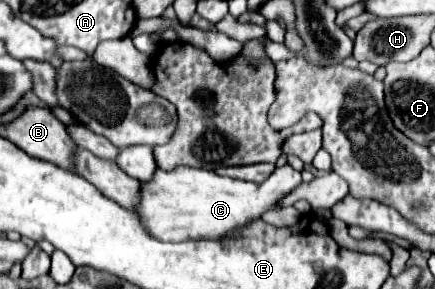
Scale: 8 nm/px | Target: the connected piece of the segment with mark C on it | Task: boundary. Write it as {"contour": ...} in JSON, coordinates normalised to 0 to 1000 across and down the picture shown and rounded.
{"contour":[[[664,564],[637,578],[605,640],[444,578],[402,578],[393,592],[361,585],[356,599],[361,612],[347,612],[347,626],[324,626],[324,702],[306,730],[324,779],[366,834],[508,827],[540,785],[559,785],[577,758],[595,758],[609,730],[637,723],[637,696],[692,633],[692,599]]]}

